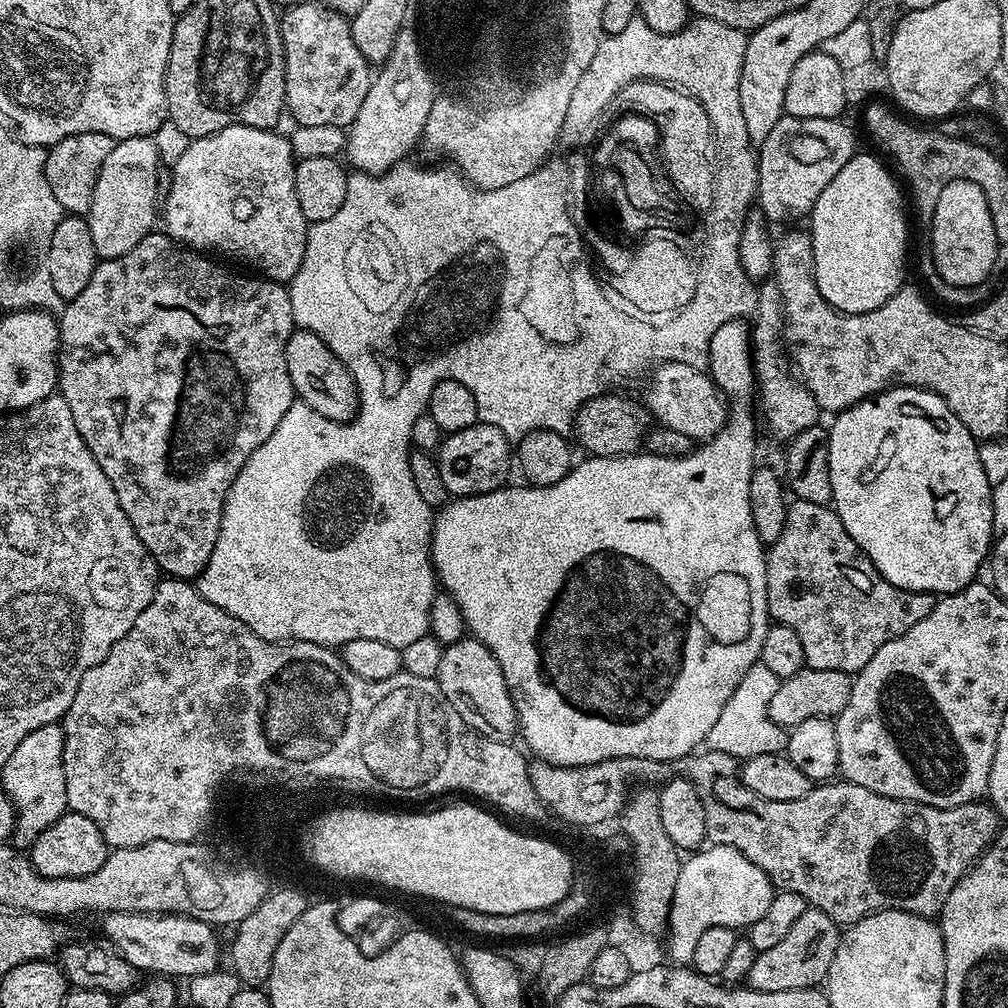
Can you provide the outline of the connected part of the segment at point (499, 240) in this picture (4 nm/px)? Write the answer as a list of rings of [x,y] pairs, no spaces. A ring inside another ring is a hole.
[[[637,18],[630,22],[630,26],[626,26],[626,30],[622,30],[613,36],[605,35],[601,39],[600,45],[596,48],[594,58],[590,58],[590,64],[586,66],[582,78],[578,78],[578,82],[574,86],[572,97],[566,110],[568,124],[572,124],[572,128],[588,128],[588,120],[592,120],[592,116],[604,112],[609,107],[610,104],[608,103],[611,102],[612,95],[619,88],[620,91],[627,89],[628,85],[633,84],[636,80],[661,80],[663,84],[671,84],[679,88],[681,92],[686,92],[689,96],[693,96],[704,107],[706,114],[712,115],[712,120],[716,120],[714,126],[716,127],[716,132],[720,132],[720,156],[724,156],[724,168],[720,168],[720,180],[728,180],[728,184],[720,184],[720,188],[732,188],[732,192],[720,192],[720,196],[716,196],[716,208],[712,208],[712,220],[708,220],[708,224],[712,224],[712,248],[708,248],[708,256],[712,256],[712,260],[708,260],[708,264],[704,264],[704,280],[700,280],[700,296],[696,296],[696,300],[692,300],[692,304],[688,304],[688,308],[684,308],[684,312],[680,312],[680,316],[644,316],[644,312],[636,312],[636,308],[632,308],[632,304],[628,304],[629,300],[620,300],[618,295],[612,296],[612,300],[608,300],[608,296],[604,296],[604,292],[600,292],[600,288],[596,288],[596,280],[592,280],[592,276],[588,276],[588,264],[584,264],[584,252],[580,252],[580,244],[576,241],[576,234],[573,232],[571,224],[568,223],[570,215],[565,215],[564,188],[560,188],[560,180],[521,180],[519,183],[510,182],[510,186],[502,186],[501,188],[478,188],[474,184],[469,184],[455,167],[423,168],[420,164],[408,164],[409,162],[398,163],[389,172],[381,172],[379,176],[371,176],[368,172],[357,171],[353,171],[349,175],[348,185],[346,186],[348,197],[346,202],[342,202],[342,210],[338,210],[338,214],[333,214],[331,218],[326,218],[326,222],[318,222],[309,227],[308,237],[306,238],[306,253],[303,255],[302,264],[300,264],[298,272],[288,282],[288,293],[291,296],[291,310],[294,313],[297,327],[301,331],[316,334],[322,342],[326,343],[326,346],[330,347],[331,352],[339,358],[346,366],[348,373],[354,378],[358,397],[356,414],[347,422],[337,422],[330,418],[322,418],[322,414],[310,410],[310,406],[306,406],[303,402],[293,402],[290,410],[286,410],[285,416],[282,417],[282,422],[278,422],[278,426],[274,429],[274,434],[270,434],[270,438],[266,438],[266,442],[262,442],[262,446],[258,446],[258,450],[254,450],[254,454],[250,454],[250,458],[246,458],[246,466],[242,466],[238,478],[234,478],[234,482],[228,491],[228,497],[222,510],[222,522],[218,530],[218,542],[214,542],[214,554],[210,554],[206,566],[200,571],[198,577],[198,587],[202,598],[206,598],[206,602],[214,602],[214,606],[218,606],[218,610],[226,610],[226,614],[234,614],[234,618],[238,618],[238,622],[250,626],[250,630],[254,630],[254,634],[258,634],[258,638],[281,642],[285,640],[301,640],[302,642],[314,642],[325,646],[343,646],[346,642],[354,642],[354,638],[370,638],[373,642],[386,642],[386,646],[394,646],[402,650],[406,646],[410,646],[410,642],[415,642],[418,638],[429,635],[430,606],[438,594],[436,570],[432,567],[432,521],[434,519],[434,510],[430,506],[426,506],[426,502],[422,502],[422,497],[418,495],[418,490],[414,487],[414,478],[410,475],[410,458],[408,457],[409,452],[413,451],[414,448],[411,438],[414,422],[420,415],[427,413],[430,390],[434,390],[434,386],[438,386],[438,382],[443,380],[462,382],[462,386],[466,386],[466,390],[470,390],[470,394],[474,394],[474,402],[478,402],[479,423],[489,424],[498,430],[502,430],[502,434],[510,442],[519,442],[522,437],[534,430],[554,430],[565,434],[571,433],[574,428],[576,410],[585,400],[592,400],[595,396],[611,393],[613,390],[619,389],[616,387],[623,380],[628,380],[631,376],[638,375],[639,372],[645,371],[644,373],[647,373],[655,365],[682,362],[686,366],[694,366],[701,370],[707,369],[710,338],[714,338],[714,330],[718,330],[718,326],[726,326],[726,322],[731,320],[744,320],[751,317],[756,310],[758,288],[752,279],[748,277],[746,270],[742,270],[742,262],[738,254],[740,228],[743,226],[745,215],[750,208],[748,203],[753,203],[760,186],[758,156],[749,146],[746,122],[742,119],[742,105],[738,103],[738,82],[740,81],[740,71],[742,70],[742,58],[746,54],[747,45],[748,36],[741,29],[731,28],[717,20],[696,18],[685,24],[682,30],[678,30],[674,34],[662,34],[661,32],[650,30],[650,26],[646,26],[644,20]]]

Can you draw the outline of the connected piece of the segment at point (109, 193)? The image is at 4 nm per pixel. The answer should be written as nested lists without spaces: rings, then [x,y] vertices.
[[[147,136],[115,141],[110,154],[106,154],[106,162],[102,162],[86,217],[90,239],[100,260],[118,258],[134,250],[134,246],[138,246],[138,242],[142,242],[142,238],[157,227],[158,199],[155,187],[162,174],[161,164],[155,142]]]

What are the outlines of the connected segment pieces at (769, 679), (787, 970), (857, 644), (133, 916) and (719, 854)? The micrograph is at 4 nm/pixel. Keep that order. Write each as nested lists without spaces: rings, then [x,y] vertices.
[[[757,662],[746,672],[730,696],[726,707],[718,716],[718,722],[707,734],[705,745],[709,751],[728,753],[737,760],[757,757],[758,754],[783,753],[787,749],[787,731],[769,718],[770,699],[773,698],[780,680],[762,663]]]
[[[809,906],[802,914],[802,918],[798,918],[798,922],[794,922],[792,929],[784,935],[782,942],[770,946],[770,950],[757,952],[754,964],[747,975],[747,987],[769,992],[770,990],[802,990],[823,985],[828,978],[830,962],[834,962],[834,954],[838,950],[841,935],[841,925],[835,924],[822,910]]]
[[[793,499],[788,506],[786,526],[778,542],[766,552],[766,602],[768,615],[775,623],[790,626],[802,641],[802,654],[807,667],[814,670],[842,670],[849,674],[861,672],[894,638],[902,638],[906,630],[918,626],[930,610],[934,610],[937,597],[930,592],[911,592],[895,588],[870,562],[870,558],[846,534],[842,518],[838,518],[835,507]]]
[[[110,912],[103,917],[105,941],[124,956],[130,966],[144,974],[169,978],[189,978],[213,972],[220,963],[220,952],[213,925],[189,916],[149,914],[146,912]]]
[[[712,844],[703,850],[693,851],[689,856],[692,857],[689,860],[687,857],[680,866],[666,929],[668,952],[672,955],[669,957],[683,966],[691,965],[694,946],[710,926],[747,929],[766,914],[774,895],[772,879],[754,866],[746,854],[734,850],[734,846]]]

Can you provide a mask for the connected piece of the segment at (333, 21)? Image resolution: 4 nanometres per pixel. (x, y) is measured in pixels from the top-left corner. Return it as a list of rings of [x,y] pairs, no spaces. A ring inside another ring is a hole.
[[[296,4],[288,13],[279,17],[280,37],[284,47],[284,77],[286,78],[286,94],[284,102],[287,111],[292,112],[295,123],[301,128],[306,126],[338,126],[348,127],[348,116],[356,116],[362,110],[362,102],[366,99],[366,90],[370,90],[373,69],[362,50],[352,37],[352,25],[336,11],[317,4]]]

